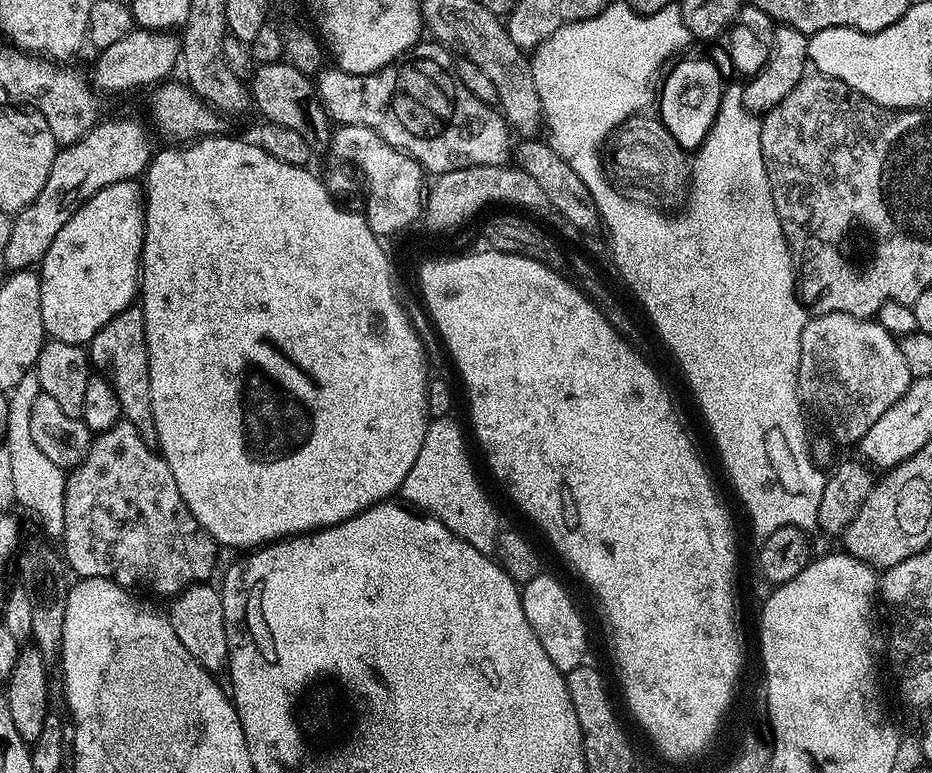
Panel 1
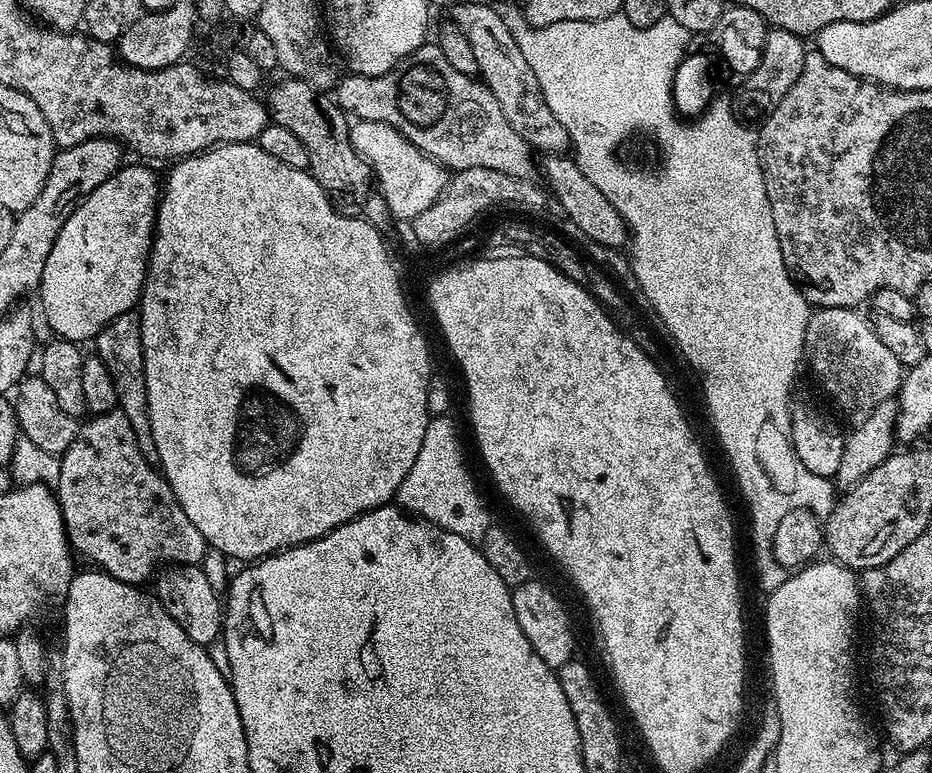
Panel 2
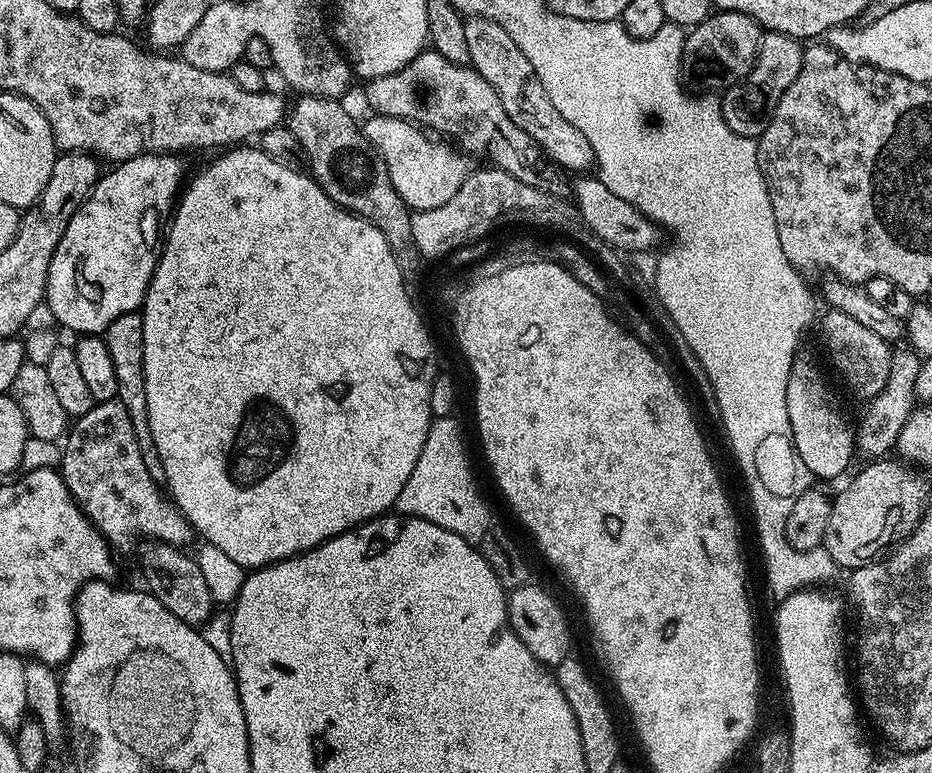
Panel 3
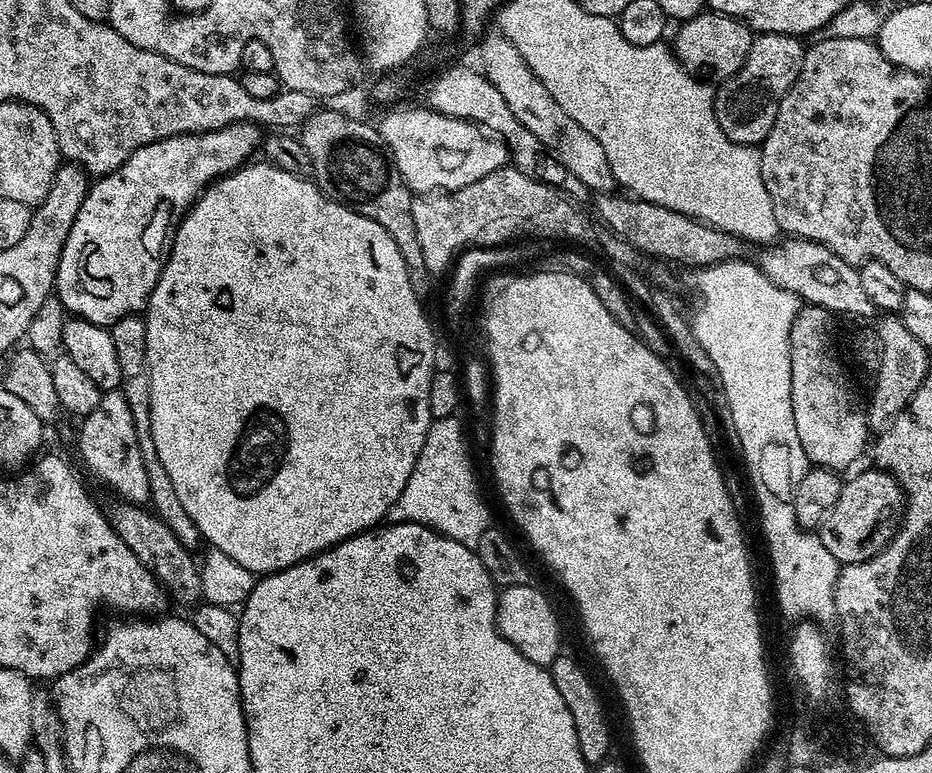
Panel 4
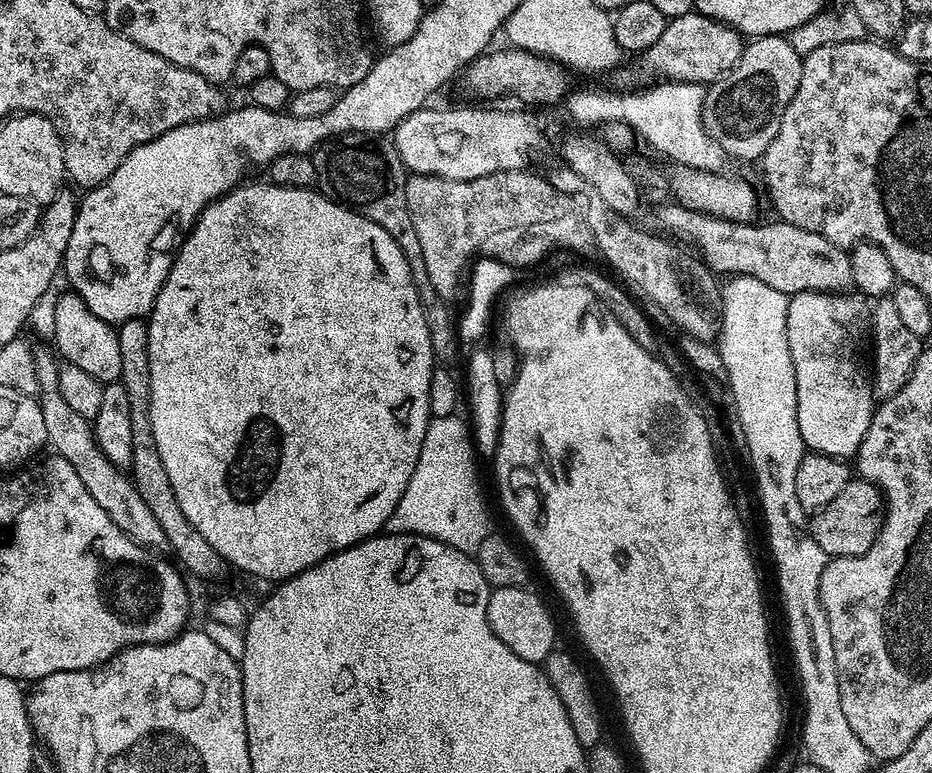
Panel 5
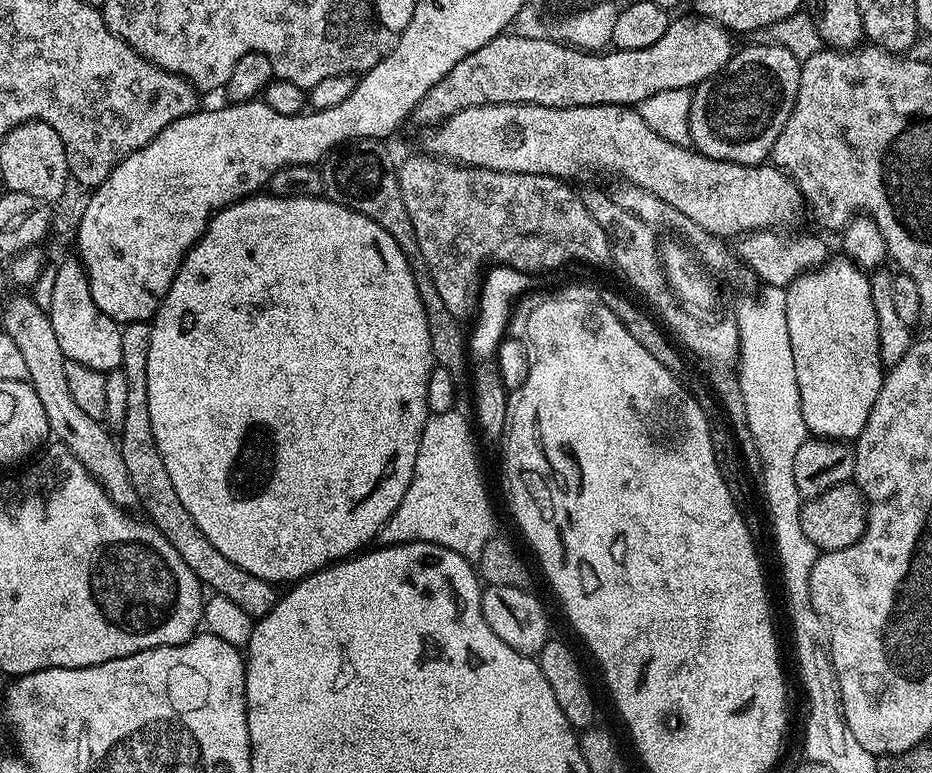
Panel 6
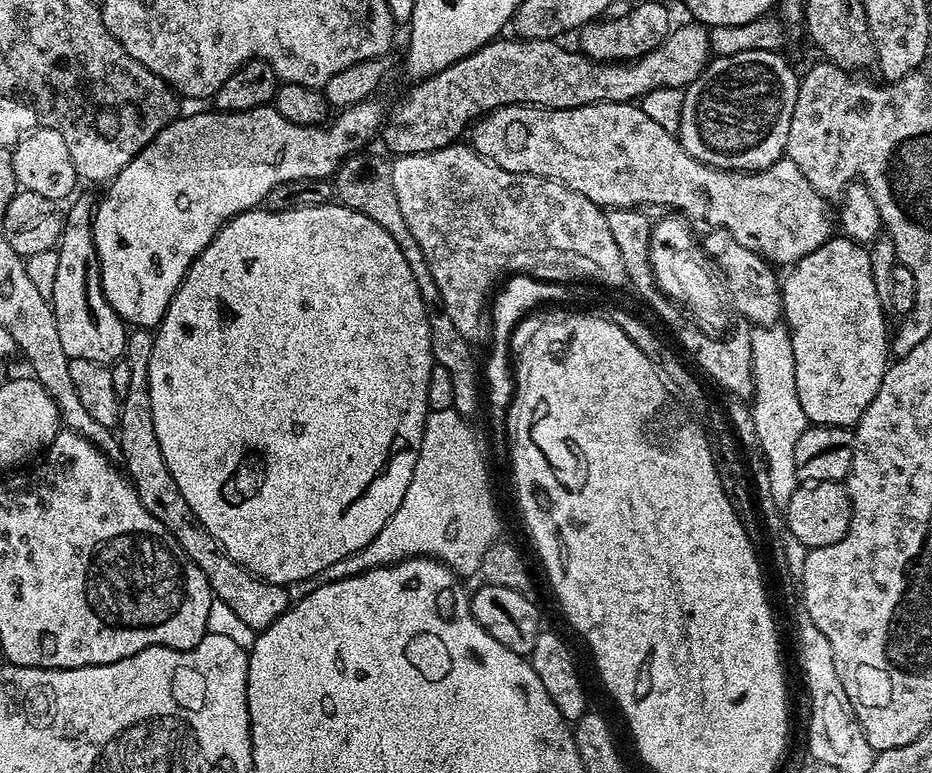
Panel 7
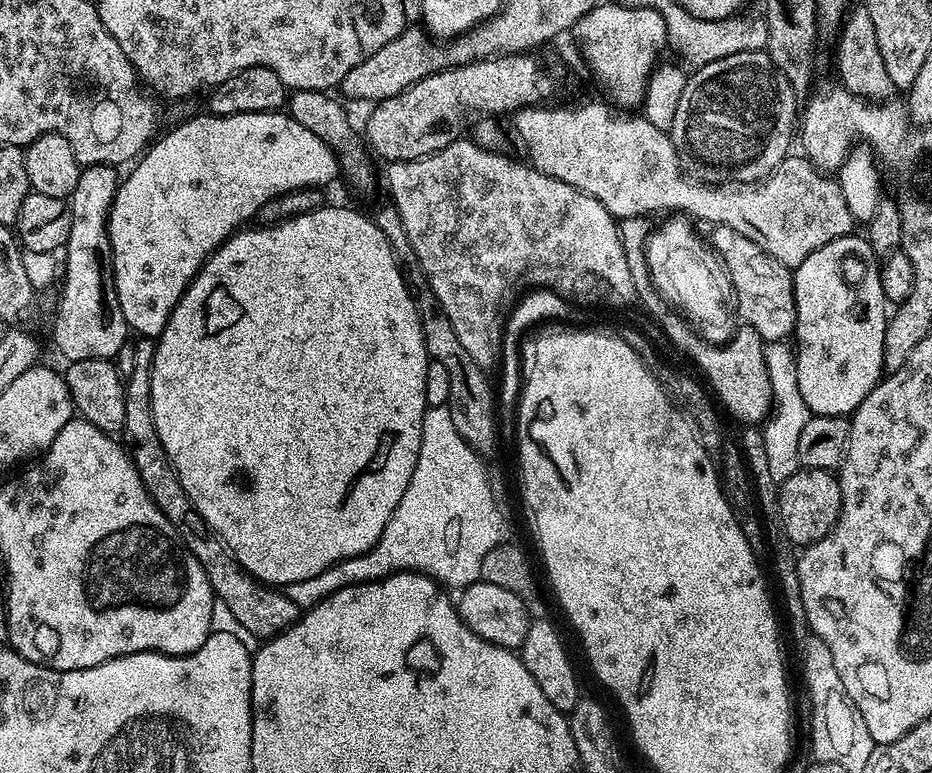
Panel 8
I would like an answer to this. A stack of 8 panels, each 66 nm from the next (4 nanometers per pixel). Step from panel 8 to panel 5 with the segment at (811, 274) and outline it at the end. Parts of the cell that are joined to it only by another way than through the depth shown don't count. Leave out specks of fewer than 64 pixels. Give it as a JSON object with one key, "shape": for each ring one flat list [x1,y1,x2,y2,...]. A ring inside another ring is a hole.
{"shape":[[847,291,843,292,800,292,797,296,791,297,788,301,788,313,786,314,786,342,790,350,790,358,794,362,794,378,796,379,796,393,798,394,798,430,802,434,802,442,808,452,817,452,827,456,839,456,841,458,855,457,856,452,862,446,866,438,866,430,872,421,874,411,874,388,869,377,860,369,860,360,856,355,860,352,860,339,866,336,866,304,859,295,848,296]]}

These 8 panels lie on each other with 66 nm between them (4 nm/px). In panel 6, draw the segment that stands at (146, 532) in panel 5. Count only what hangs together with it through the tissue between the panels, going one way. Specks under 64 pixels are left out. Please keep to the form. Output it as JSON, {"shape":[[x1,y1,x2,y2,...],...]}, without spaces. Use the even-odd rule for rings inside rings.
{"shape":[[31,295,16,296,4,308,3,335,14,338,18,351,26,362,27,381,34,393,42,402,46,412,51,435,63,444,86,466,91,476,108,492,115,504,123,510,132,510,139,505,138,494,134,494,134,486,130,482,130,474,126,471,126,462,122,462,120,445,117,437,101,421,90,418,74,403,70,395,70,386,66,386,66,366,68,361,62,354,62,346,58,346,58,337,54,334,54,326,50,322,47,311,38,306]]}

